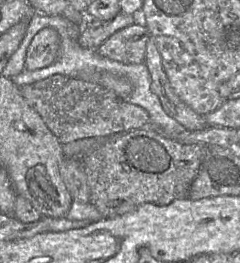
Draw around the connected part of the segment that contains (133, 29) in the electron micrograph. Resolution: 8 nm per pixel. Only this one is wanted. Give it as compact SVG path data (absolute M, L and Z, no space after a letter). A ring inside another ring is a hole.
M138 16L137 22L115 32L97 48L97 51L105 58L123 64L145 63L149 37L148 28Z

